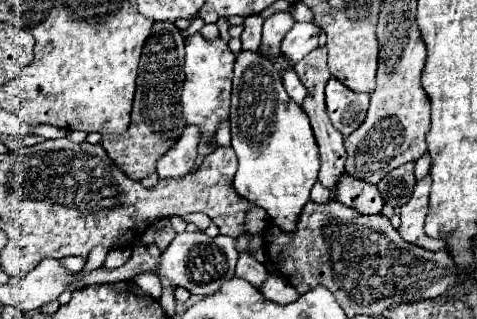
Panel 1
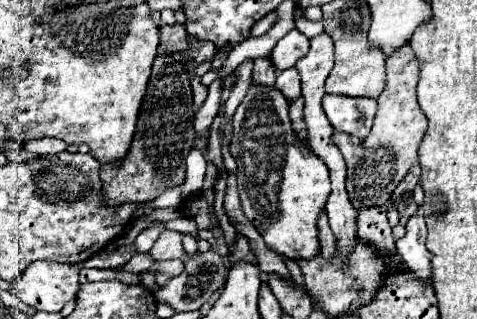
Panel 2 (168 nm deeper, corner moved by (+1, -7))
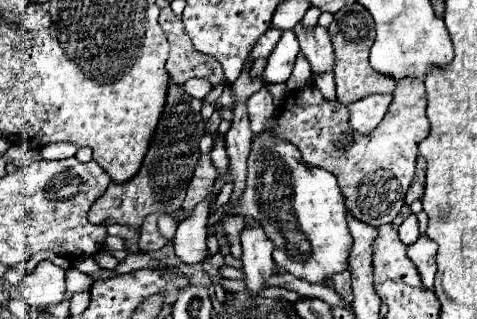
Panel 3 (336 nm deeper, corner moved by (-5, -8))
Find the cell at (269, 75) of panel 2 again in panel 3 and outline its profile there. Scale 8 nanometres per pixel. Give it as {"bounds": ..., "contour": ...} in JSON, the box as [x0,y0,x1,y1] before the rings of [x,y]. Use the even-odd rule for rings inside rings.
{"bounds":[249,86,277,136],"contour":[[[265,86],[249,98],[249,120],[253,136],[261,136],[267,130],[267,120],[271,120],[277,112],[277,106],[273,104],[271,94],[265,90]]]}

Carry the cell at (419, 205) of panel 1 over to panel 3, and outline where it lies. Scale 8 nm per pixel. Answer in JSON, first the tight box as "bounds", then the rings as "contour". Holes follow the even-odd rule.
{"bounds":[407,236,437,290],"contour":[[[421,236],[415,244],[411,244],[407,248],[407,256],[417,266],[421,282],[429,290],[433,288],[433,278],[435,278],[435,272],[437,272],[435,254],[437,254],[437,244],[433,240],[429,240],[427,236]]]}

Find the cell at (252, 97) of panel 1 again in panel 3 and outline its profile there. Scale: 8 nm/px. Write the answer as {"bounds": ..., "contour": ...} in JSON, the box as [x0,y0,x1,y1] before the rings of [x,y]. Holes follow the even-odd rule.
{"bounds":[207,116,351,284],"contour":[[[277,116],[271,118],[269,130],[253,140],[247,162],[245,190],[237,202],[227,202],[209,216],[207,244],[211,252],[219,250],[217,224],[223,216],[251,216],[259,220],[267,236],[275,242],[273,260],[285,272],[309,282],[323,284],[333,274],[345,272],[351,250],[351,232],[347,228],[347,208],[337,178],[323,170],[301,164],[301,154],[293,144],[273,138]]]}

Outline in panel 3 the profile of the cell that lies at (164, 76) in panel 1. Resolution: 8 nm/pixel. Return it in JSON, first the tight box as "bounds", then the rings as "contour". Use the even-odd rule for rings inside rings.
{"bounds":[89,82,205,228],"contour":[[[171,82],[159,128],[153,136],[141,170],[125,184],[109,184],[107,192],[89,210],[91,224],[125,224],[129,228],[141,228],[145,216],[153,212],[173,214],[181,206],[187,184],[191,182],[193,168],[199,158],[199,140],[205,132],[205,122],[199,110],[201,100],[187,96],[183,92],[183,86]]]}

